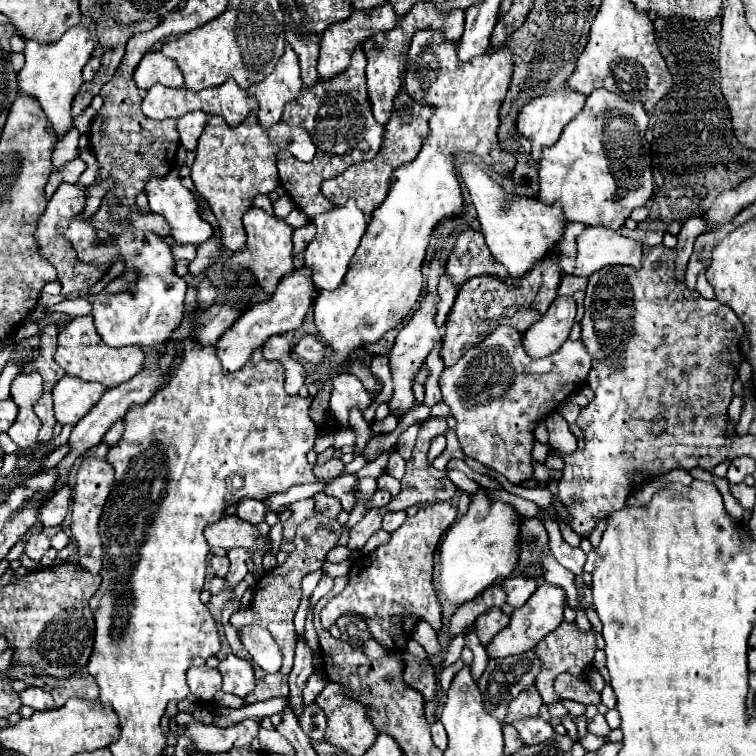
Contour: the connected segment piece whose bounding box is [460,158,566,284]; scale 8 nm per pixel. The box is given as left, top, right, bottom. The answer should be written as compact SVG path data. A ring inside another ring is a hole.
M466 158L460 166L460 176L470 190L472 202L482 224L482 234L492 256L506 266L508 274L516 284L524 278L524 272L530 272L544 256L556 252L556 246L564 234L566 218L562 204L542 204L534 198L514 198L508 196L478 164Z

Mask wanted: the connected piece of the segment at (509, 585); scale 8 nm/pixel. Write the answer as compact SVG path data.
M512 576L504 582L504 588L506 588L506 594L508 594L508 604L512 604L514 608L516 606L522 606L536 590L538 582L536 578L524 578L524 576Z

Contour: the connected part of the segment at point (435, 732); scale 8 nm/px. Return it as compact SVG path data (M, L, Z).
M434 722L432 726L432 740L434 740L434 744L440 748L440 750L446 750L446 730L444 730L444 726L442 726L442 722Z

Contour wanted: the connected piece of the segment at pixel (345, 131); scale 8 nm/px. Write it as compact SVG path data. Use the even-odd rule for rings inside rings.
M358 48L352 56L350 66L346 72L336 76L336 80L330 82L318 82L312 88L304 88L300 94L300 100L294 100L284 110L284 122L286 124L298 124L302 126L316 144L316 158L308 164L302 162L278 162L278 174L280 184L290 194L294 204L308 216L314 218L318 214L330 212L334 204L326 200L320 192L320 184L324 180L336 178L342 174L348 166L372 160L382 144L384 126L376 124L372 116L372 108L368 104L368 92L366 92L366 56L362 48Z

